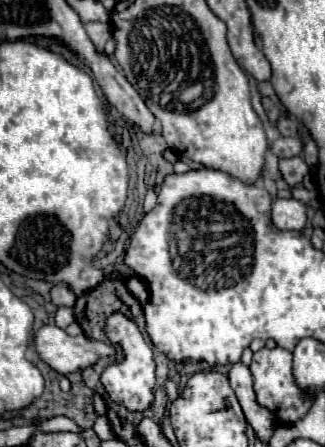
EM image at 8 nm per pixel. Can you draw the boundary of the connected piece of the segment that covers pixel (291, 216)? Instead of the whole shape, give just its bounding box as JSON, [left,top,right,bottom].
[271,198,307,230]

